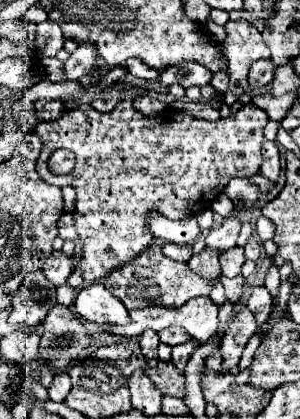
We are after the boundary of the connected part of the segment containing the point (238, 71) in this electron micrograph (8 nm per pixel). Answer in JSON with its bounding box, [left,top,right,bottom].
[223,21,269,105]

